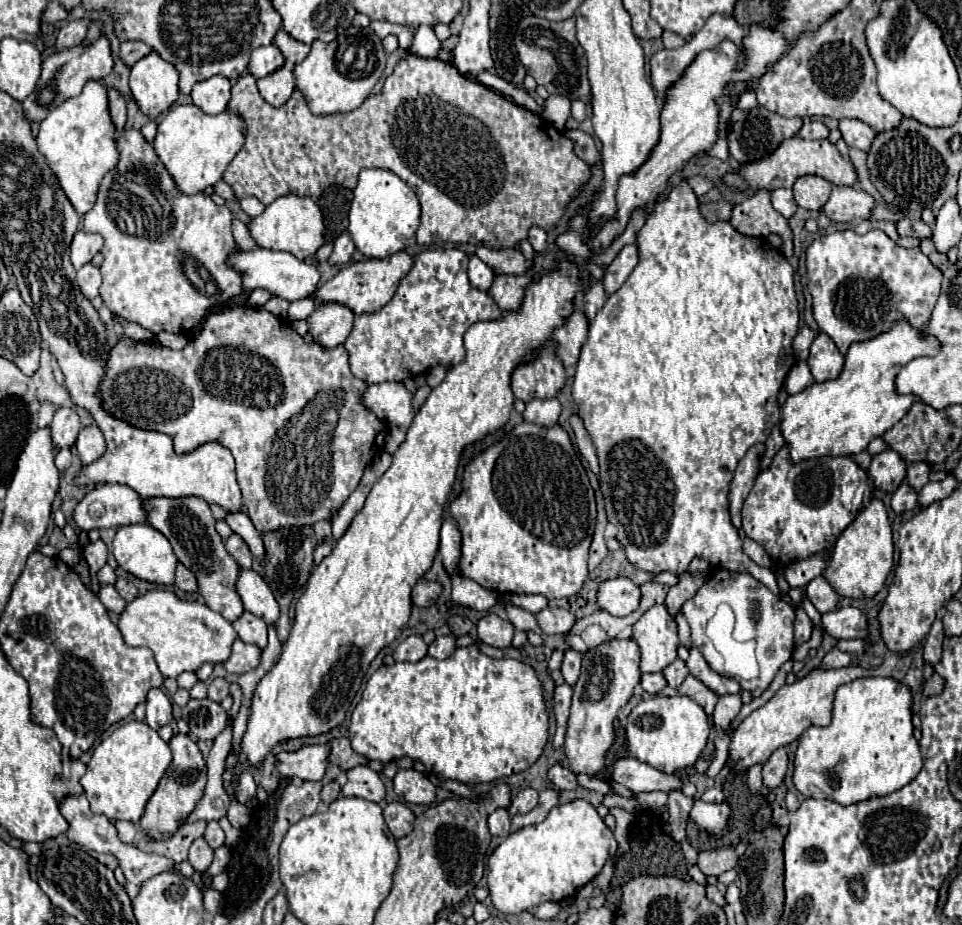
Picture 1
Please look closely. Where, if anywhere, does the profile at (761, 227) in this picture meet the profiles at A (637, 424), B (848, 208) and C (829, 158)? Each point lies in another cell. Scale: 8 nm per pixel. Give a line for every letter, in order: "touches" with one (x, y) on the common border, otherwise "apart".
A: touches (744, 233)
B: apart
C: touches (764, 188)

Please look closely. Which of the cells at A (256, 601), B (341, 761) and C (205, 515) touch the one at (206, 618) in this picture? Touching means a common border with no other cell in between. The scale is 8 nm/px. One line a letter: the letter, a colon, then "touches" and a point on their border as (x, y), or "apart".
A: apart
B: apart
C: touches (216, 611)

